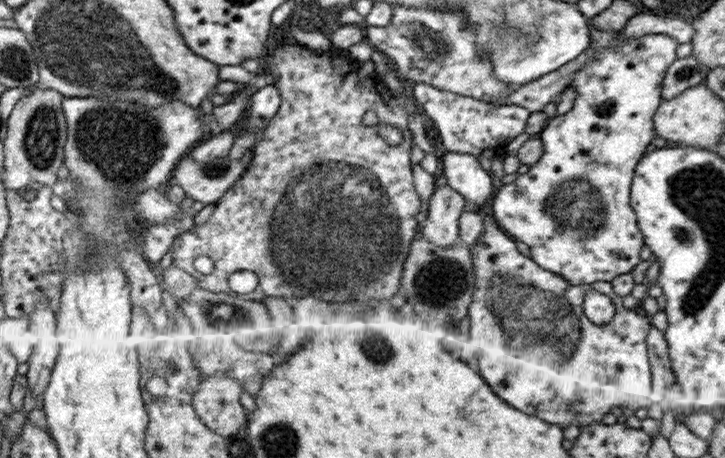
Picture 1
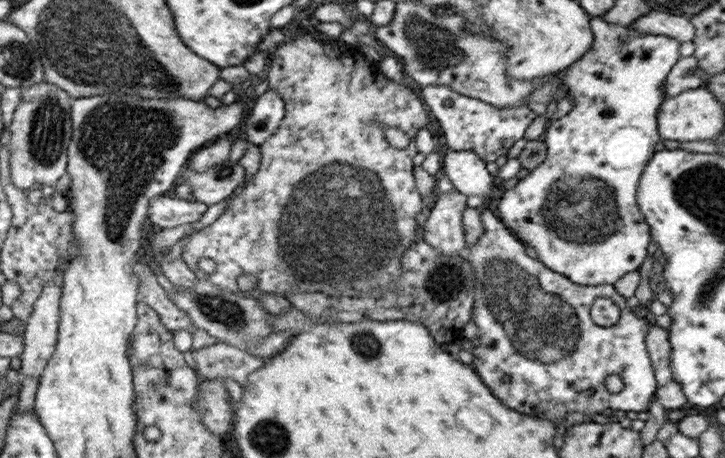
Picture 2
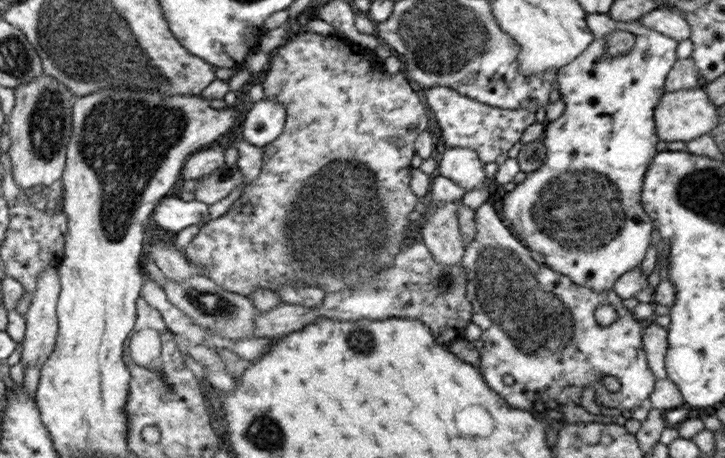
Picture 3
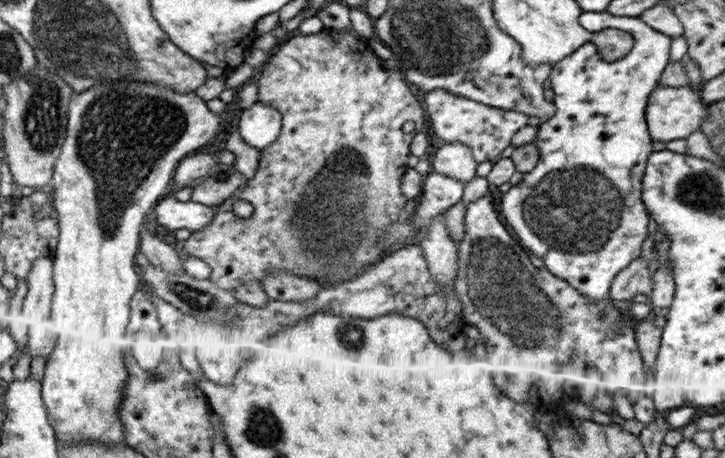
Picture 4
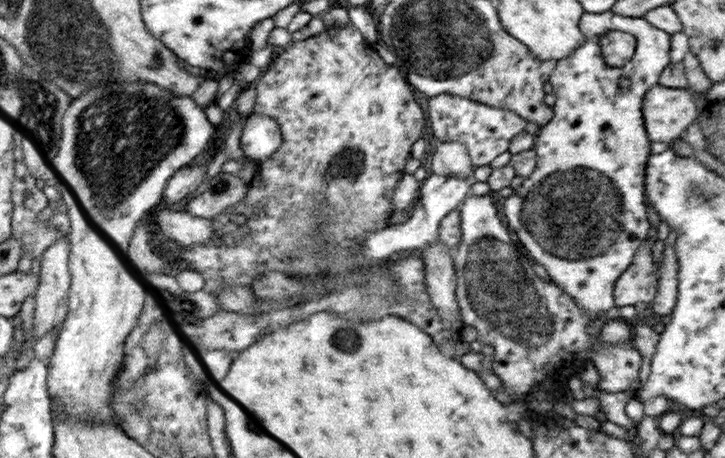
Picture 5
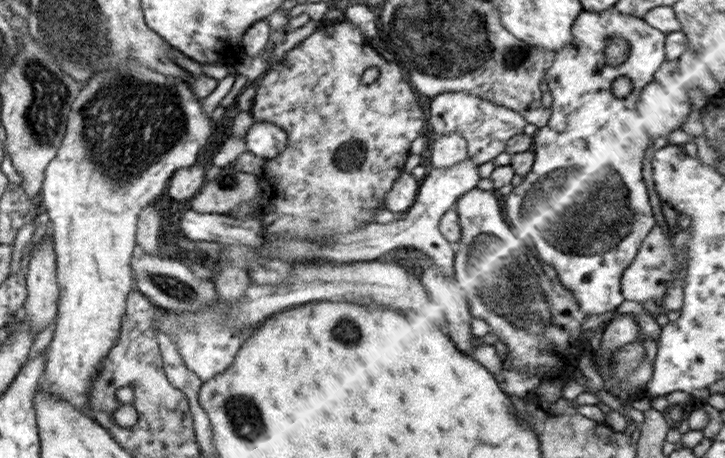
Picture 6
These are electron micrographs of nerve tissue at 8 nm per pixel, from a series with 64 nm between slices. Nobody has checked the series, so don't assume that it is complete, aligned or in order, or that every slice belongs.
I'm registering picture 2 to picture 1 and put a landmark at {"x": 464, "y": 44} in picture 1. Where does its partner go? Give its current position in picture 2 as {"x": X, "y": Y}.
{"x": 469, "y": 44}

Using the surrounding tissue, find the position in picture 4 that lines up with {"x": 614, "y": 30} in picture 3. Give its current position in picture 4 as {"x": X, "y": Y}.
{"x": 610, "y": 30}

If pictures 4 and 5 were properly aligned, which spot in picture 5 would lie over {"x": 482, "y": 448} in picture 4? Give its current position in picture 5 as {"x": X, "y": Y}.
{"x": 471, "y": 455}

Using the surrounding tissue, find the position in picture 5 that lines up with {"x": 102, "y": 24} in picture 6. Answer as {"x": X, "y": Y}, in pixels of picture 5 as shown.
{"x": 95, "y": 32}

